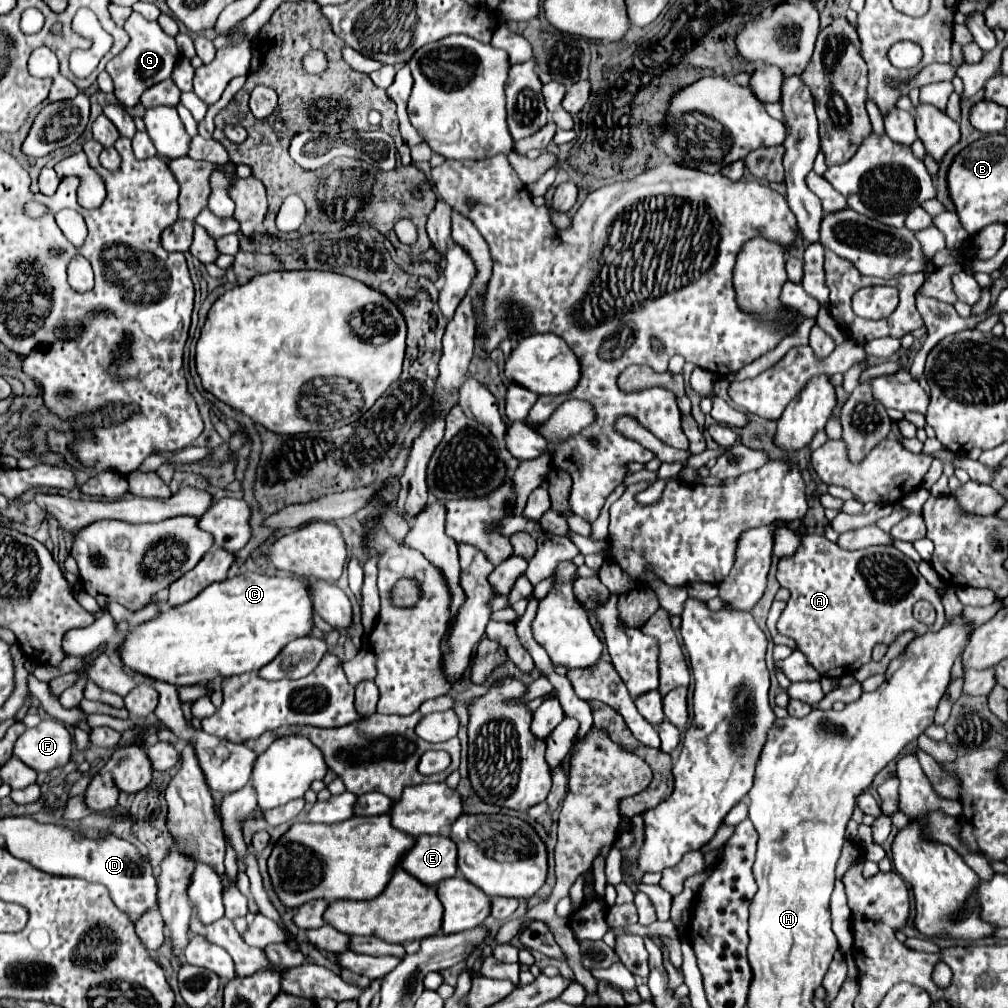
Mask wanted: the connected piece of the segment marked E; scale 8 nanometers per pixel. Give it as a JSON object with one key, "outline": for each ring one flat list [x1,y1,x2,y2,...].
{"outline":[[419,836,415,840,415,846,403,856,403,862,399,866,425,886,437,886,441,880,457,874,457,846,445,836]]}

